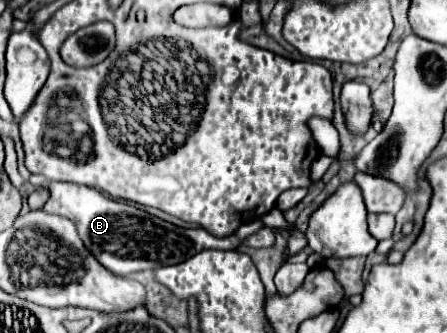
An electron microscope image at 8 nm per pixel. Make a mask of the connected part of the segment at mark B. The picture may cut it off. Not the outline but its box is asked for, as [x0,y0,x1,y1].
[43,182,264,276]

